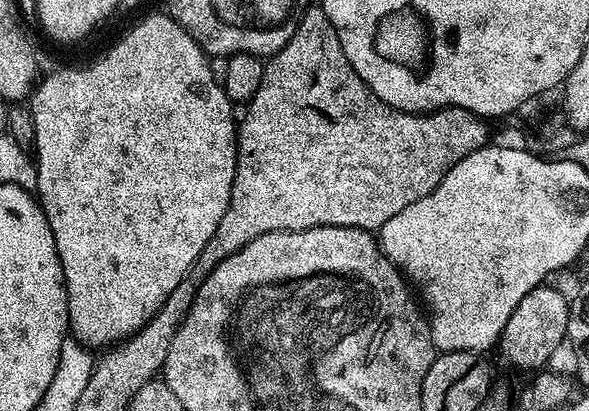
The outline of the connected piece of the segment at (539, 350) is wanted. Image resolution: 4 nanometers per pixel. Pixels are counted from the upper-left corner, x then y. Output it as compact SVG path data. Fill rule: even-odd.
M541 286L530 290L514 314L510 314L510 322L502 330L500 339L494 349L495 355L500 355L500 360L508 368L521 368L522 371L531 373L540 370L544 364L560 348L560 343L565 343L568 335L568 305L569 297L563 296L556 288Z

